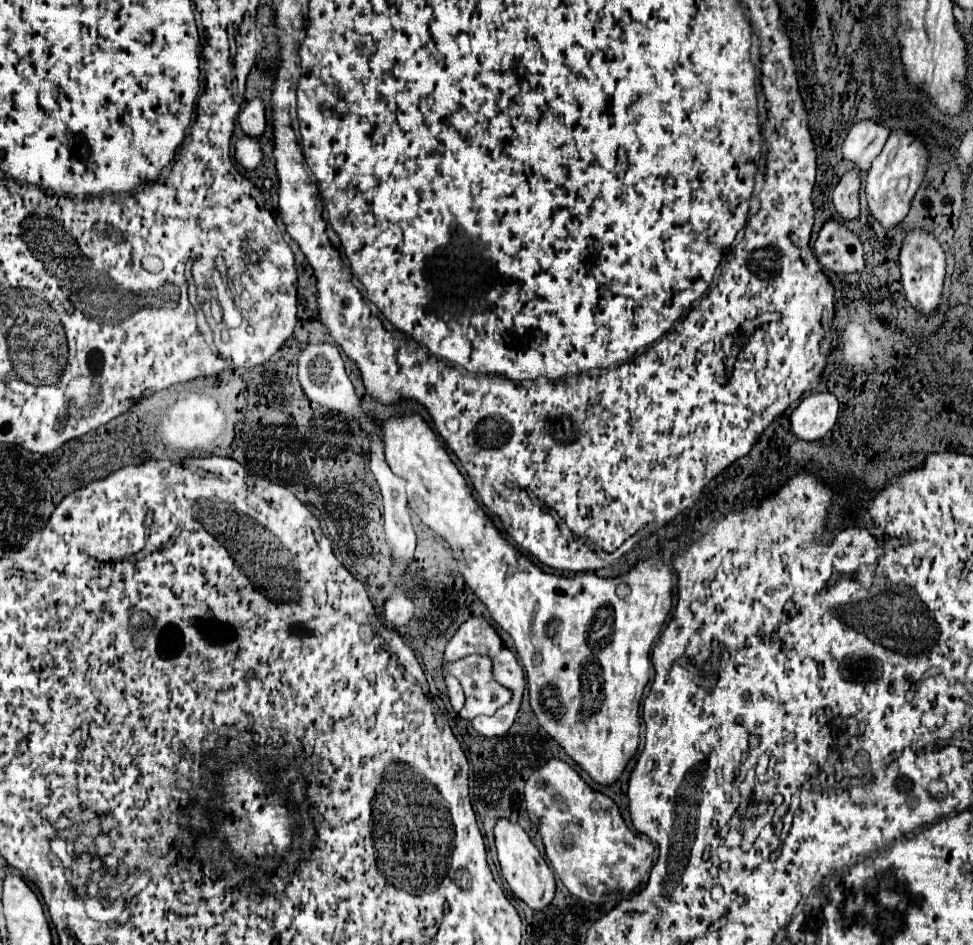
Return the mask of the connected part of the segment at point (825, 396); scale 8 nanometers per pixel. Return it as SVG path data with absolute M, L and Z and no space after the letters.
M829 392L810 394L790 416L791 431L800 440L818 440L834 426L838 418L838 400Z

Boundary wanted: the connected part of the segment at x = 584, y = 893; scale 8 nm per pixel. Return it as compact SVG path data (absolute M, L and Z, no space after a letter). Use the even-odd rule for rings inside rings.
M550 758L534 770L524 786L524 798L530 822L538 822L546 858L570 894L592 904L616 904L648 880L654 866L650 840L634 834L624 824L618 806L608 796L590 790L564 760Z

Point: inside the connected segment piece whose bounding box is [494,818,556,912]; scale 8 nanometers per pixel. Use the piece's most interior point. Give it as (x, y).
(530, 879)

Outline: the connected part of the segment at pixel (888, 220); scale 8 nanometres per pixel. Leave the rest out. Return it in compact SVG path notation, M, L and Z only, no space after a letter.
M894 130L886 140L882 152L874 158L866 178L866 200L872 216L884 228L894 228L908 214L910 202L928 170L928 158L930 152L922 146L918 138L914 138L914 134L906 130Z

